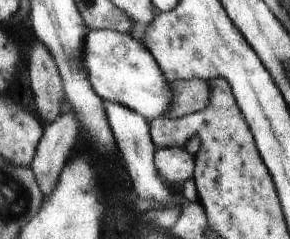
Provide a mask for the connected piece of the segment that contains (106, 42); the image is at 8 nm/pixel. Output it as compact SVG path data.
M89 30L84 45L84 63L93 90L105 101L119 103L139 113L147 122L165 117L172 110L170 79L158 67L152 53L130 34Z

